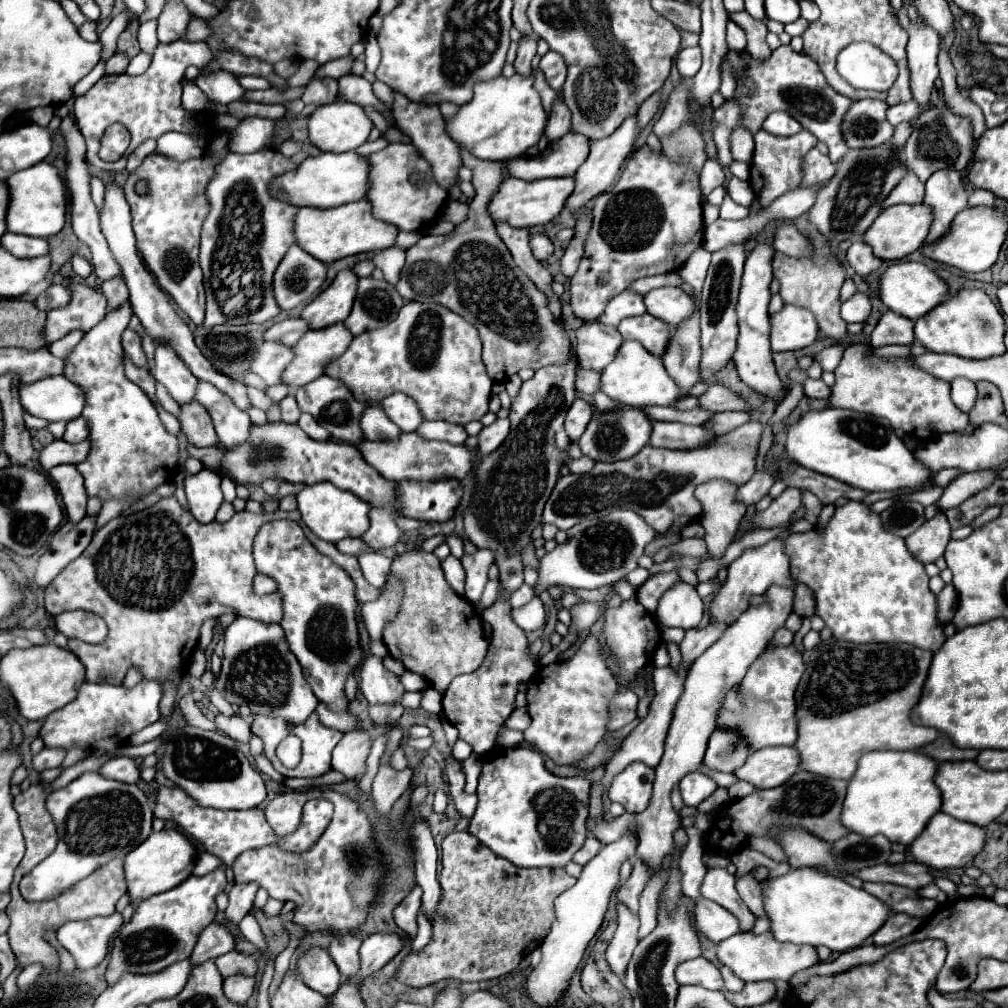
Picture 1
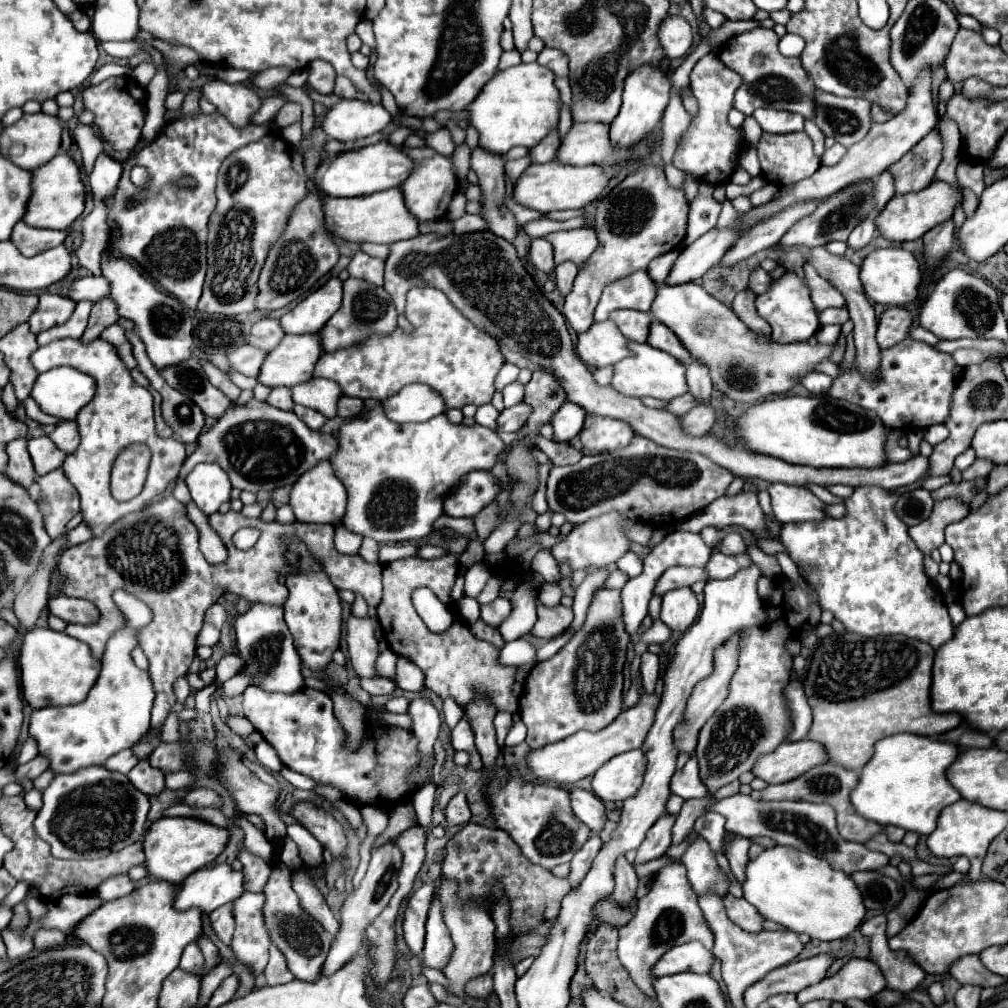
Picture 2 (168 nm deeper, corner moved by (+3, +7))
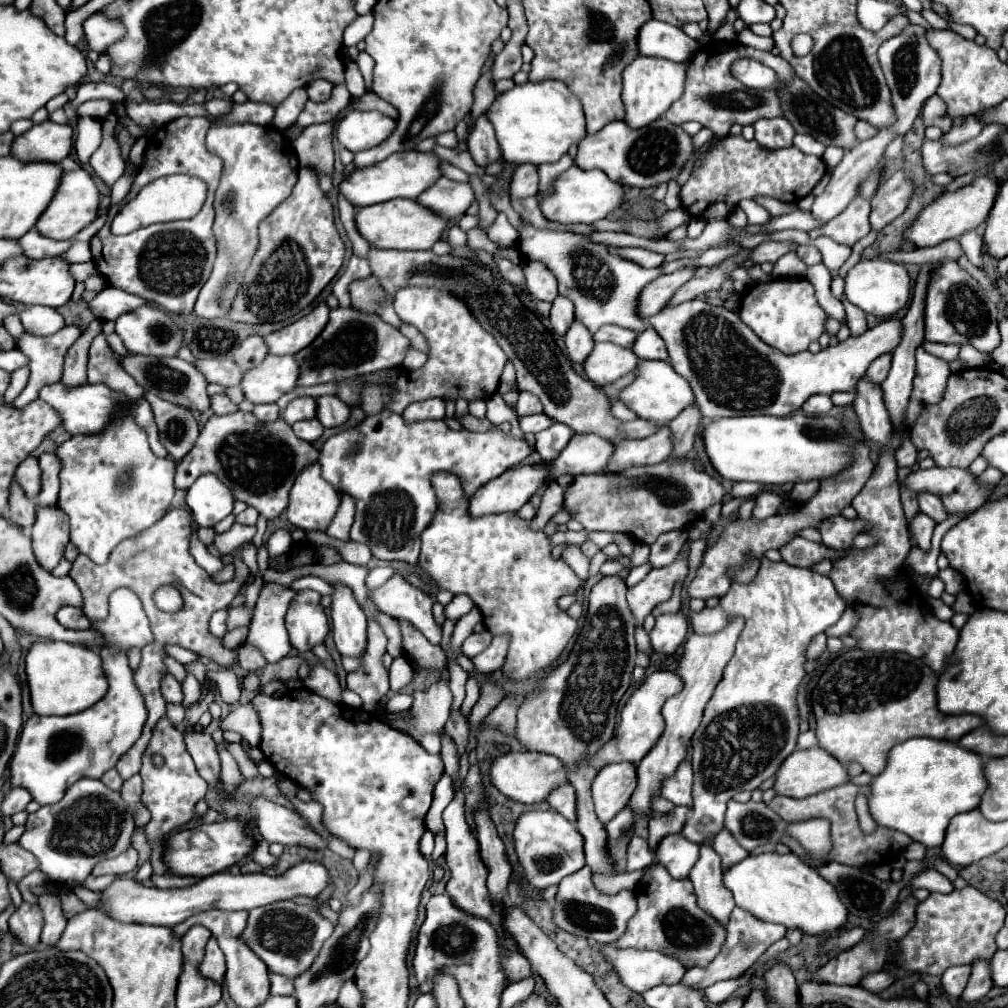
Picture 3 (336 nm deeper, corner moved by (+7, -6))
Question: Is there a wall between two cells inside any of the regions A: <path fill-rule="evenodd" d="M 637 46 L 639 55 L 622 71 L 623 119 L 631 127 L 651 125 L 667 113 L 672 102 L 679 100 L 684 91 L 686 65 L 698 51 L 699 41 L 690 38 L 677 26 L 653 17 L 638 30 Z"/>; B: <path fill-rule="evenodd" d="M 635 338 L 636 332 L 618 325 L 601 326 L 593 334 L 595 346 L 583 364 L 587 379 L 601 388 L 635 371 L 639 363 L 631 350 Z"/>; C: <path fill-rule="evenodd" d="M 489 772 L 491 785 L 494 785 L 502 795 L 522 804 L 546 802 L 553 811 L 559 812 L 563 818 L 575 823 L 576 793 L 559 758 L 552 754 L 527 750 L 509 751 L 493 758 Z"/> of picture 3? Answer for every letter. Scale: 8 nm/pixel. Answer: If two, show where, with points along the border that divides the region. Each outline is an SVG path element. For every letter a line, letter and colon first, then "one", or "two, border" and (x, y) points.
A: two, border (638, 55), (652, 55), (686, 63)
B: two, border (595, 343), (598, 341), (610, 341), (630, 349)
C: two, border (568, 783), (564, 782), (561, 785), (555, 786), (545, 796), (545, 801)

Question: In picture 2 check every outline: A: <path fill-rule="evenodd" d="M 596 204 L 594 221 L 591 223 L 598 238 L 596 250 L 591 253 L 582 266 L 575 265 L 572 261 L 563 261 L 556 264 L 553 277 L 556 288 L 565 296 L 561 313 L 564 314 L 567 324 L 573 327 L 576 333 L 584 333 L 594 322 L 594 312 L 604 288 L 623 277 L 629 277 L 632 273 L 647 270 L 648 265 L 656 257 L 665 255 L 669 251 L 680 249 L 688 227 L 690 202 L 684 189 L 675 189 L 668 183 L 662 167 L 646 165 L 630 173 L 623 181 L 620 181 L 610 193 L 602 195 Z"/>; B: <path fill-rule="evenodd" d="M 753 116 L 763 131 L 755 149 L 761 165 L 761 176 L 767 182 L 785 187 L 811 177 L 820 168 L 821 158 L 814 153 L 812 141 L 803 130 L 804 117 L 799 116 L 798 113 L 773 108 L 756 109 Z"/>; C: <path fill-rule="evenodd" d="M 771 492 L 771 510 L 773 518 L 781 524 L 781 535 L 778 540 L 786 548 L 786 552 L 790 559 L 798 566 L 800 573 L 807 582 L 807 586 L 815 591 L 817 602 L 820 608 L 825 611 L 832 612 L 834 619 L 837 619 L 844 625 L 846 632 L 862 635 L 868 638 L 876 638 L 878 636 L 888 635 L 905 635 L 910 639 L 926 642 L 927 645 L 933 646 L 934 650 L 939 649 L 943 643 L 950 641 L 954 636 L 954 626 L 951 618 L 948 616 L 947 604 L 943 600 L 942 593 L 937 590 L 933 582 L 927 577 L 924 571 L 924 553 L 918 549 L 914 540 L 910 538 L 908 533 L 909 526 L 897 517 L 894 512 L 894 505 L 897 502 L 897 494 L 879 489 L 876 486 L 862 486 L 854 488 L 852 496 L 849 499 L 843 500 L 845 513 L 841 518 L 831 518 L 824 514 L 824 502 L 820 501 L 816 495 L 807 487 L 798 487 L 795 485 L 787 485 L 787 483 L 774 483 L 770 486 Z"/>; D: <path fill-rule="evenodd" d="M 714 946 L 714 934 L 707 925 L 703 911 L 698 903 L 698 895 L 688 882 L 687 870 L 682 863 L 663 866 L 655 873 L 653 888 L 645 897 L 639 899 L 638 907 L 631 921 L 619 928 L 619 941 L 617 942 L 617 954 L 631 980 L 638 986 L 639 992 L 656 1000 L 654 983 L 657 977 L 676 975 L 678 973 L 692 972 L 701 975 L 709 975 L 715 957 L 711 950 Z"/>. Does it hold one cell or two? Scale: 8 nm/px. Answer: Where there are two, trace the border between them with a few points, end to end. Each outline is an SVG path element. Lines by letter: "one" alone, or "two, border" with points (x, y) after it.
A: two, border (579, 266), (570, 290), (564, 295)
B: two, border (802, 130), (785, 133), (763, 132)
C: two, border (826, 517), (814, 520), (797, 520), (781, 525)
D: two, border (710, 950), (697, 940), (676, 944), (653, 966), (652, 973), (656, 977)

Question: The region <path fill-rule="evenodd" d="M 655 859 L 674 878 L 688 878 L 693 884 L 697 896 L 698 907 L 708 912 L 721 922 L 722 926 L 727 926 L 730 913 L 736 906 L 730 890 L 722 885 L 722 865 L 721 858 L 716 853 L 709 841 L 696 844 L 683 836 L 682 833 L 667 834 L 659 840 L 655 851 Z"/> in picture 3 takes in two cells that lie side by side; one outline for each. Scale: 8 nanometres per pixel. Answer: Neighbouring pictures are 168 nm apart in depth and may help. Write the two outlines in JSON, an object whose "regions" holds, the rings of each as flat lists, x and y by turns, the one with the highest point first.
{"regions":[[[682,833,667,834,659,840,655,859,674,878,688,878,691,867,698,861,700,845]],[[709,841,699,844,698,861,691,867,688,879,693,884,698,907,727,926,730,913,736,906,730,890,722,885,721,858]]]}

